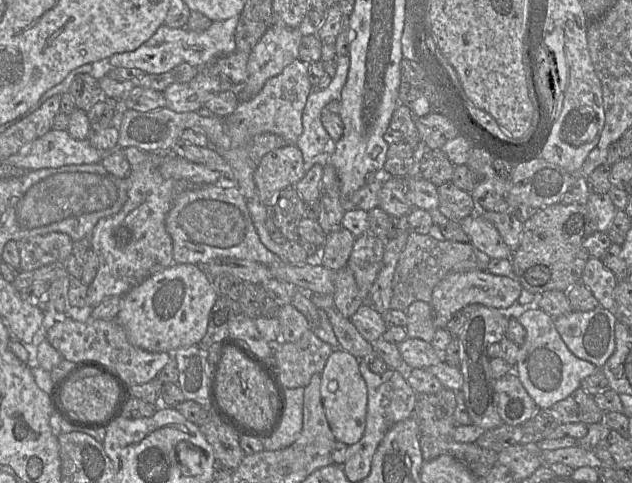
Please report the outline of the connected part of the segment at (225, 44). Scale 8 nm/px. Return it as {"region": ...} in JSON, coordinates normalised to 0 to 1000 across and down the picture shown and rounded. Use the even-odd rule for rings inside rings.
{"region":[[[372,33],[353,43],[339,43],[329,60],[321,64],[269,58],[258,50],[215,104],[180,112],[172,120],[172,128],[179,141],[218,141],[233,153],[267,149],[286,130],[297,130],[309,139],[334,135],[345,118],[373,106],[372,60],[377,37]]]}

